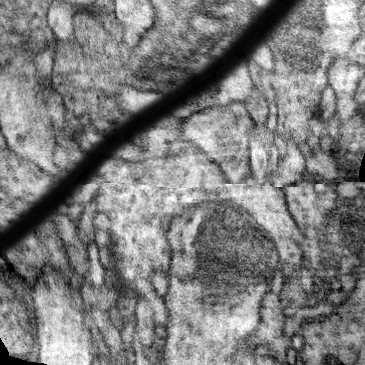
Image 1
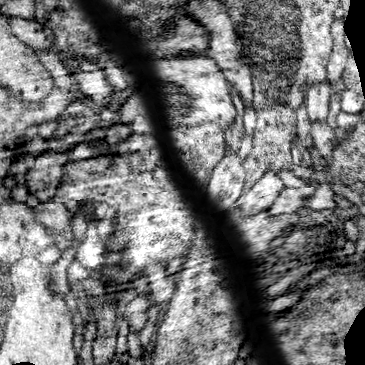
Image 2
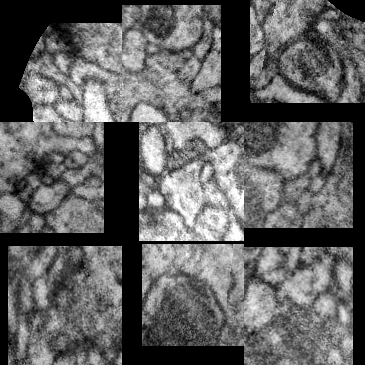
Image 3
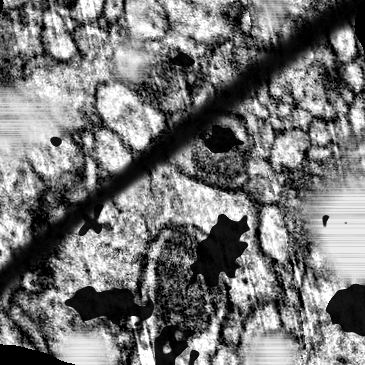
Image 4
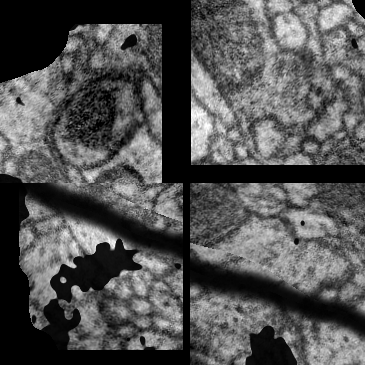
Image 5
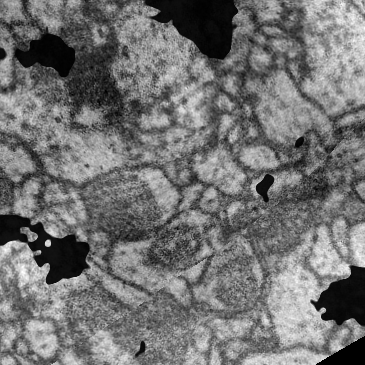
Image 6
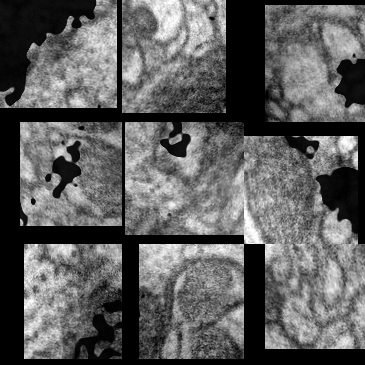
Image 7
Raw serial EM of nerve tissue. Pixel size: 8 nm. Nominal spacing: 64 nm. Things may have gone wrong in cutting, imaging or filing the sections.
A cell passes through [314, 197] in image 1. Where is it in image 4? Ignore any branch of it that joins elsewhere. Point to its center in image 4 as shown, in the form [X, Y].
[277, 230]

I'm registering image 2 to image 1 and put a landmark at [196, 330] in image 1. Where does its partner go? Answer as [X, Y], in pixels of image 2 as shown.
[202, 302]

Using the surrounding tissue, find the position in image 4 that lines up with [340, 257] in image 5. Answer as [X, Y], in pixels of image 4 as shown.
[284, 300]

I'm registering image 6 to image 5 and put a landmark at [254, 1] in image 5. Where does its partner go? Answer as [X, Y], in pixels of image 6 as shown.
[112, 348]

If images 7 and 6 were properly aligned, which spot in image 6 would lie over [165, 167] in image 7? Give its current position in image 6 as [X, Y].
[14, 138]

